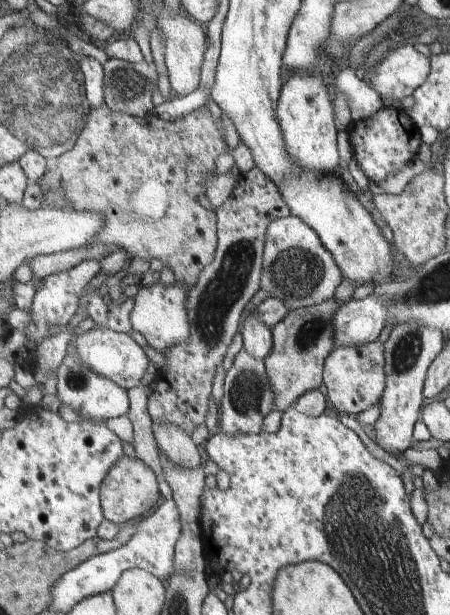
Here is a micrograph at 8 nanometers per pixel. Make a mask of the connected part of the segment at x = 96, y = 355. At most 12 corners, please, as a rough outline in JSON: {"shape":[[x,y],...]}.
{"shape":[[105,327],[74,337],[81,359],[127,390],[149,357],[130,333]]}

